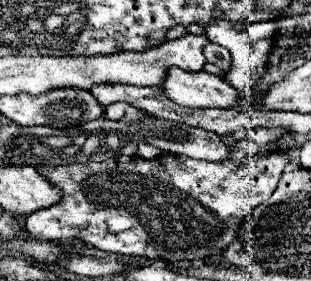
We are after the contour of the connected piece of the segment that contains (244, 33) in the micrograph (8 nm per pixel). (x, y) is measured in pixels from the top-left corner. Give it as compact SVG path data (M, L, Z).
M212 22L206 30L206 36L224 46L226 50L230 50L230 56L232 56L232 62L230 62L230 70L224 74L225 80L238 92L243 94L243 98L250 104L255 103L256 98L261 93L256 88L255 78L262 78L264 72L266 72L266 66L268 66L268 58L270 58L270 52L274 48L274 40L276 40L276 34L278 34L278 26L274 22L258 22L258 24L232 24L232 22Z

